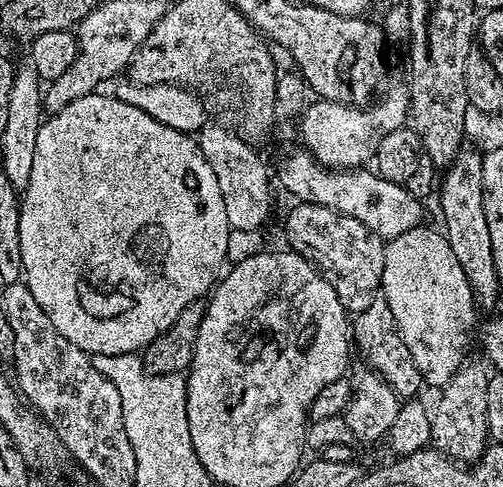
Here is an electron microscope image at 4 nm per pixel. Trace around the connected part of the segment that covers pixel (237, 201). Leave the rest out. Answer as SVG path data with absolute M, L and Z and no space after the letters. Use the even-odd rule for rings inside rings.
M204 125L197 134L199 147L205 160L209 160L209 168L213 168L213 176L217 176L221 200L225 200L225 216L229 216L231 229L262 231L271 214L272 171L263 163L256 147L241 140L234 129L223 126Z

